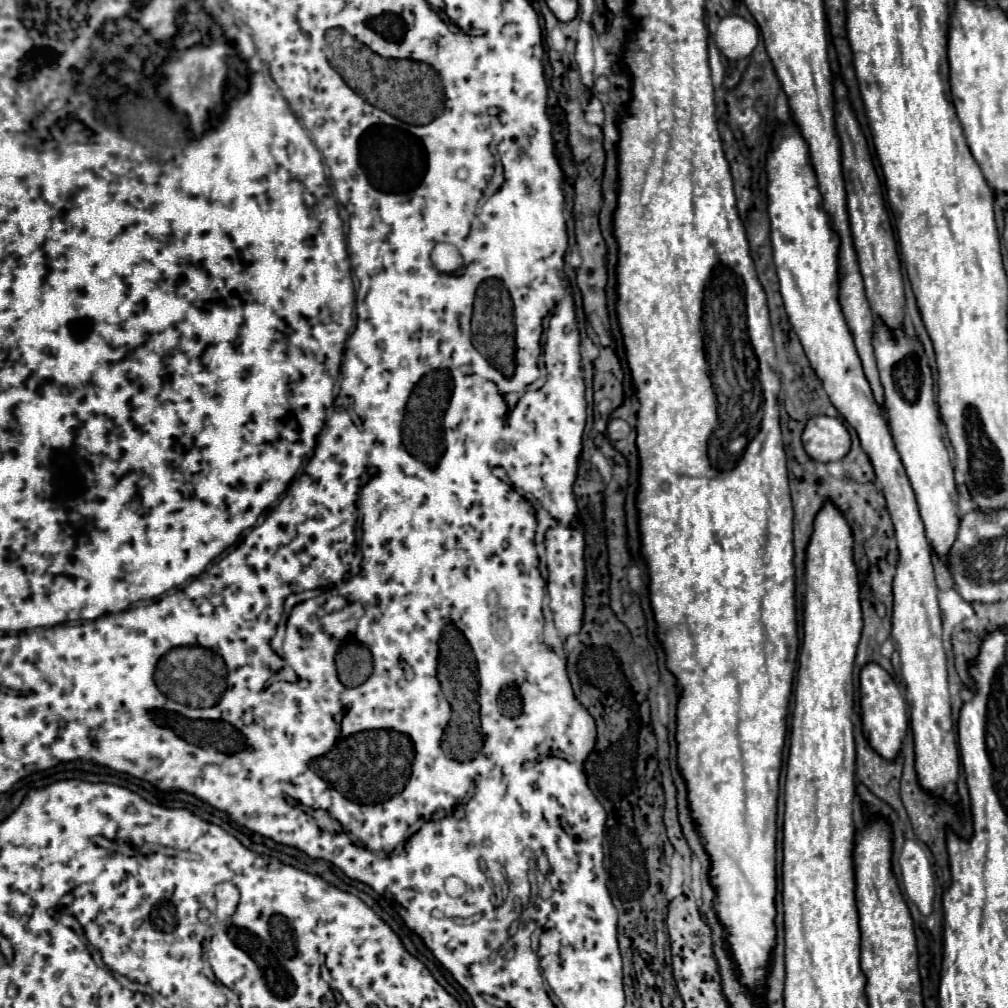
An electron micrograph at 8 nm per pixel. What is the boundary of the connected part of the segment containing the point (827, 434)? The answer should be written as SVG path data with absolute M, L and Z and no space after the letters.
M820 415L806 423L802 443L816 461L840 461L850 451L850 433L838 417Z

